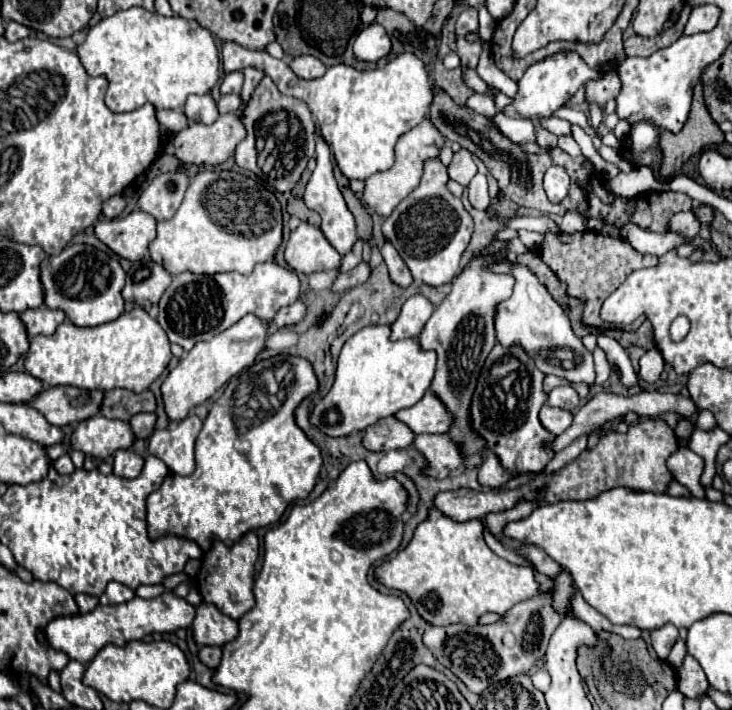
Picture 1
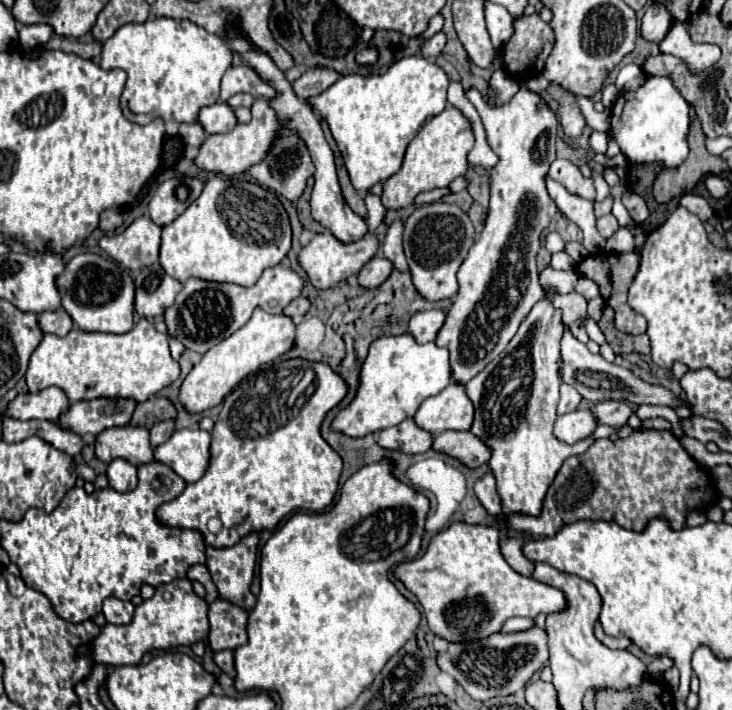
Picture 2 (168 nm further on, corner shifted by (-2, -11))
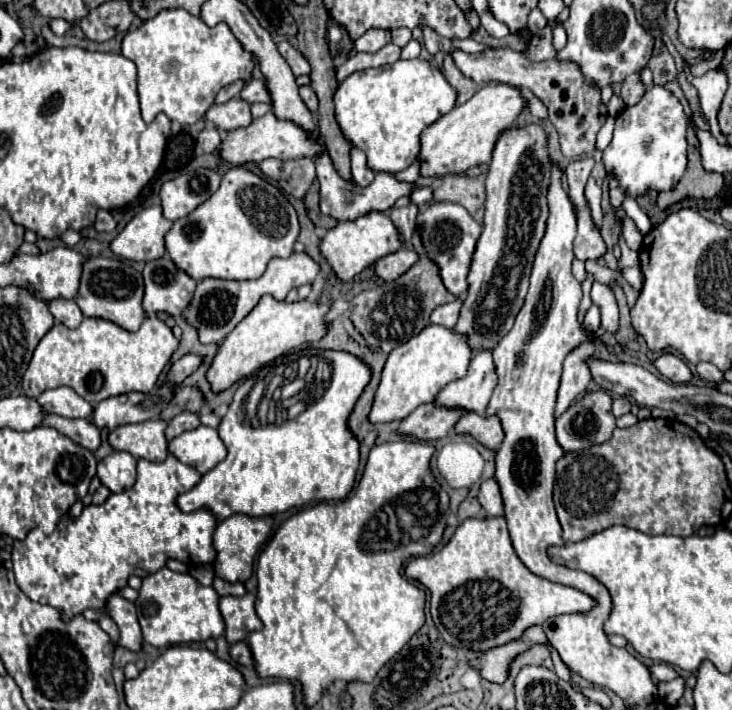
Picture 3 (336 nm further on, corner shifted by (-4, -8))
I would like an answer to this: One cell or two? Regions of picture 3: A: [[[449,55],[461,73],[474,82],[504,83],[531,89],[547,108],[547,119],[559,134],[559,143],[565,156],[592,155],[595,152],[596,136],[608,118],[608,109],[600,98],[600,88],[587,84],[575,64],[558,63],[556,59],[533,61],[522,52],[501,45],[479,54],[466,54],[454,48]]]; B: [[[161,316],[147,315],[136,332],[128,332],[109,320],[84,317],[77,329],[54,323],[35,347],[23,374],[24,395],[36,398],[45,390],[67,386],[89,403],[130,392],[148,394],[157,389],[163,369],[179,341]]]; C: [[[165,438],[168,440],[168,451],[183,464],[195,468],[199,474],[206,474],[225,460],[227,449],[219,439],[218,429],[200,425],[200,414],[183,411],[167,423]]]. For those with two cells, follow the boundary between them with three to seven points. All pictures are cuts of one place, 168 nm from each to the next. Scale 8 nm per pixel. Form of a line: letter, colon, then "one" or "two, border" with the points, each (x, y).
A: one
B: one
C: two, border (200, 425), (183, 431), (168, 441)

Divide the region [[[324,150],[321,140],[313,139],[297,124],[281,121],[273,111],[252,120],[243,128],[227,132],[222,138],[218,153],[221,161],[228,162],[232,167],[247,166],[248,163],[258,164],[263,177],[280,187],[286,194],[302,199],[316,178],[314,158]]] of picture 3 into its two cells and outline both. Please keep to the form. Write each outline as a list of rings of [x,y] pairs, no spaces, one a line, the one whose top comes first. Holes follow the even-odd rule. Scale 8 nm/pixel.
[[[269,111],[264,116],[252,120],[248,126],[227,132],[227,136],[222,138],[217,152],[221,161],[228,162],[232,167],[238,167],[240,165],[247,166],[252,162],[259,164],[269,158],[292,160],[308,157],[314,159],[322,150],[324,150],[324,143],[321,140],[313,139],[297,124],[281,121],[275,117],[273,111]]]
[[[299,157],[292,160],[269,158],[258,164],[263,177],[280,187],[286,194],[302,199],[316,178],[314,159]]]

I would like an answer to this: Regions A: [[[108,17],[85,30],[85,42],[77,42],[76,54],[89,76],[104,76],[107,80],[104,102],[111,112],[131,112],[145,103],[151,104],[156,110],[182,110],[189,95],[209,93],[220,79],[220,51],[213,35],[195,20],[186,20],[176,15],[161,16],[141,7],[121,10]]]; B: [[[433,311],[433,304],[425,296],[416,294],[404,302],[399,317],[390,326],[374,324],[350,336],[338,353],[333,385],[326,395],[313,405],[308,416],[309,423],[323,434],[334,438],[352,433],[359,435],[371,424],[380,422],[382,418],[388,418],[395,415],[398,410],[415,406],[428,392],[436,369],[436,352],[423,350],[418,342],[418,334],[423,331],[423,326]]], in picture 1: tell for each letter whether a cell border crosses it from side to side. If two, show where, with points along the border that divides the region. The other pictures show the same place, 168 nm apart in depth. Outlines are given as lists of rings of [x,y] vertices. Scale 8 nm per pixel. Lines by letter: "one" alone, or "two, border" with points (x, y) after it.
A: one
B: two, border (390, 326), (389, 337), (392, 340), (417, 337)

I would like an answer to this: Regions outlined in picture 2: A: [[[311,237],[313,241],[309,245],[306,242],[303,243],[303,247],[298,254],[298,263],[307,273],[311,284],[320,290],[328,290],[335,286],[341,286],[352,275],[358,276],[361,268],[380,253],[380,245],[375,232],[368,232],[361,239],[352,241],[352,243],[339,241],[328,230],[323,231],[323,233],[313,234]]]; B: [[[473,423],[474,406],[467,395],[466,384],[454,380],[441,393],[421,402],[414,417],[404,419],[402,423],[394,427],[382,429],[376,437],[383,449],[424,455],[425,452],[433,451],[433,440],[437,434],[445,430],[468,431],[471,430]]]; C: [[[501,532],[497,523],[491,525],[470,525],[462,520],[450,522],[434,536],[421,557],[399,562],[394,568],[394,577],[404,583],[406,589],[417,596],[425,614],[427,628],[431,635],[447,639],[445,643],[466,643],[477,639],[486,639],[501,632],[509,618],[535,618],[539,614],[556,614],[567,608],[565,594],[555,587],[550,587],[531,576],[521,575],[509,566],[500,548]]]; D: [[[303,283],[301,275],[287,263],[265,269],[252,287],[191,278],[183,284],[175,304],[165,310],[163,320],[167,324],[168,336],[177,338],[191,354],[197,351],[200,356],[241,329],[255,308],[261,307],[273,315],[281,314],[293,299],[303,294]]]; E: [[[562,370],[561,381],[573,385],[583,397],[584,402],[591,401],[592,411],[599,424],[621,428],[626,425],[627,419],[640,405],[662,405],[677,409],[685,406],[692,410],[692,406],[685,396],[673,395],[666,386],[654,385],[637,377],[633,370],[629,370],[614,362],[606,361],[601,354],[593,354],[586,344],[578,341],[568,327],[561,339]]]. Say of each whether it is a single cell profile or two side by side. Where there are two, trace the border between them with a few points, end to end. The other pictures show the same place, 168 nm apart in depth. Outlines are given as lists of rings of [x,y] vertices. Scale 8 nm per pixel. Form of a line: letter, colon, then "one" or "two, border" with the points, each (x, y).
A: one
B: two, border (414, 417), (413, 420), (419, 426), (434, 435)
C: one
D: one
E: two, border (591, 405), (601, 400), (616, 399), (624, 400), (633, 407)

